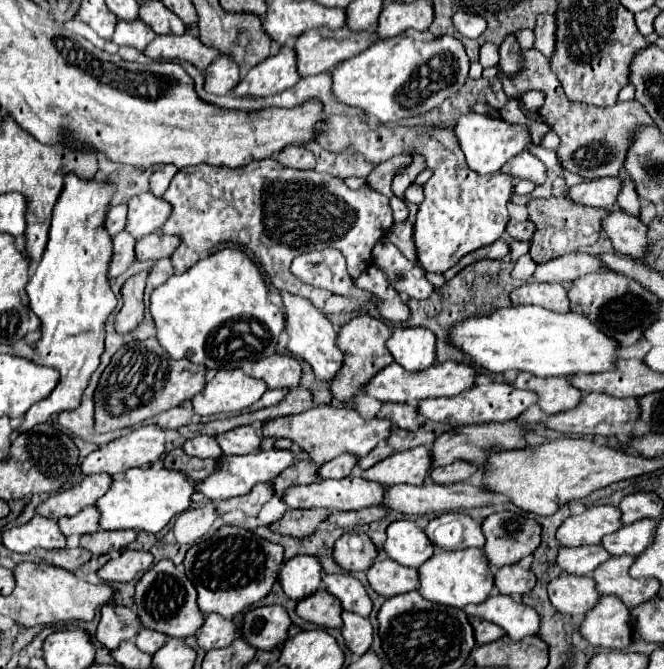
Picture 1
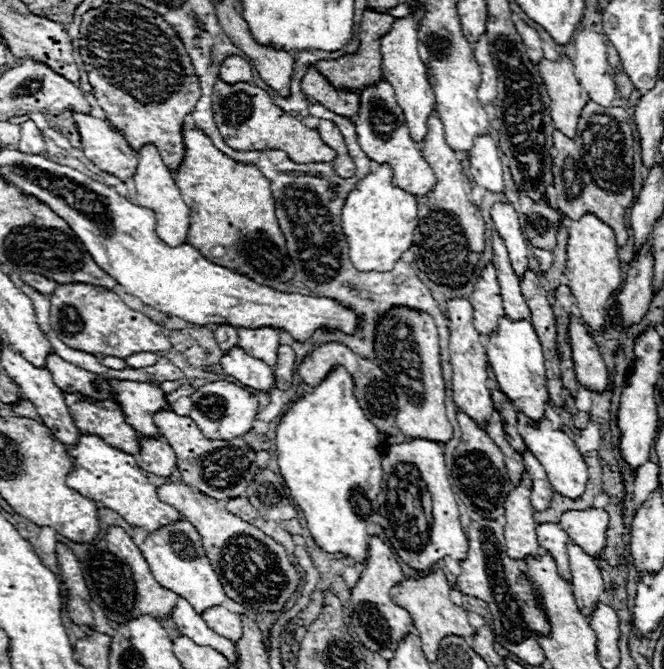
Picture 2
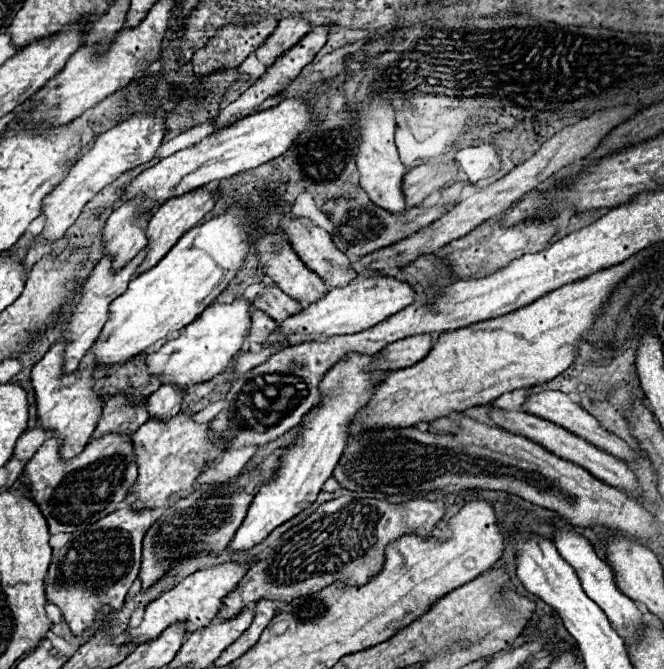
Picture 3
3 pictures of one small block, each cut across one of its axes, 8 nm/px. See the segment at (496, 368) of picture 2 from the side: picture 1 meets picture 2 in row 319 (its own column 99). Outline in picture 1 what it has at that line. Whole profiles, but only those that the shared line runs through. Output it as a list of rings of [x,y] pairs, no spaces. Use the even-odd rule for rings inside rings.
[[[152,466],[146,468],[132,468],[124,474],[124,478],[112,482],[110,490],[98,500],[98,510],[102,512],[100,528],[102,530],[146,530],[146,532],[160,532],[172,516],[188,510],[192,506],[192,494],[196,492],[194,482],[178,470],[154,470]]]

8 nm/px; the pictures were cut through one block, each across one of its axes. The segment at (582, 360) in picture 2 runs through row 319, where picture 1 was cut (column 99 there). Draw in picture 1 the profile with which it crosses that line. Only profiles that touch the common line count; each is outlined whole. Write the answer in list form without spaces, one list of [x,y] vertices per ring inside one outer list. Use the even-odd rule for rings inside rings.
[[[122,550],[116,560],[106,562],[98,576],[108,582],[130,582],[154,564],[154,556],[144,550]]]

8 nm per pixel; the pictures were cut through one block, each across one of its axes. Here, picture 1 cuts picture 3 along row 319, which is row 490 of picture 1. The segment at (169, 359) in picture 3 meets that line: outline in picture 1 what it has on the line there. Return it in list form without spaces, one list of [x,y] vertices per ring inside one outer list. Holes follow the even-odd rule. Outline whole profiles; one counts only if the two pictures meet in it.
[[[260,450],[256,454],[246,454],[246,456],[224,456],[224,458],[220,458],[220,466],[216,468],[216,474],[208,476],[204,482],[196,482],[196,490],[202,492],[210,500],[224,500],[224,498],[244,496],[256,484],[272,482],[280,472],[288,470],[298,460],[300,460],[300,456],[294,454],[292,450],[270,450],[270,452]]]

